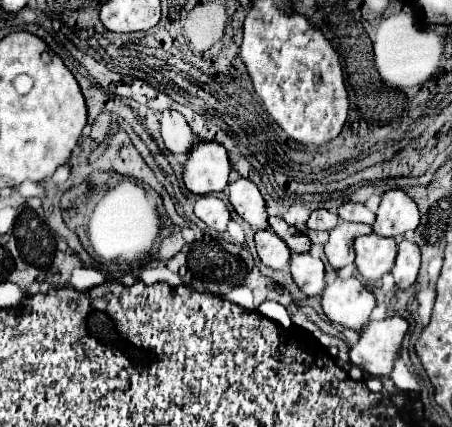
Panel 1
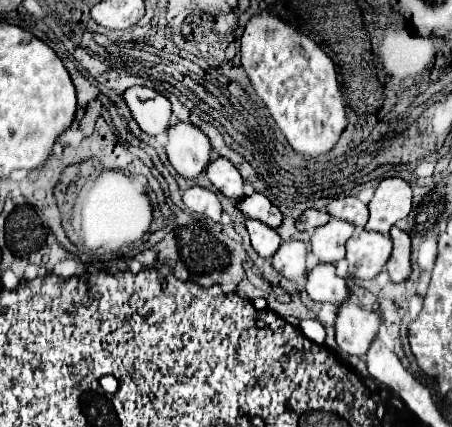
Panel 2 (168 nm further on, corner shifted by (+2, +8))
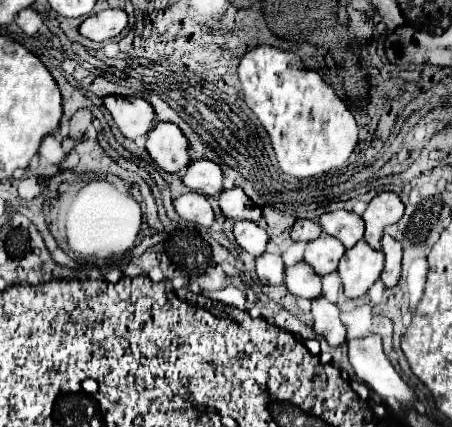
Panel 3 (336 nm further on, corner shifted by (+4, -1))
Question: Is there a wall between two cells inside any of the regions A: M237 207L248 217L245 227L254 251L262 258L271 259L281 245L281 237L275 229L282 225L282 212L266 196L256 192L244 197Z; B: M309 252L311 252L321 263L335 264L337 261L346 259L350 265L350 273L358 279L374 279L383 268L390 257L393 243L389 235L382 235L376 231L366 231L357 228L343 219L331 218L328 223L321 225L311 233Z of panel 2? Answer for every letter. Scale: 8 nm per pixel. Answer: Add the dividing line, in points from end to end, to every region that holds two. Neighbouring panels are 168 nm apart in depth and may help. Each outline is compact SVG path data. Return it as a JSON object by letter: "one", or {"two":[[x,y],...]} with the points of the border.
{"A":{"two":[[248,218],[261,220],[274,230]]},"B":{"two":[[358,229],[344,243],[345,257]]}}

